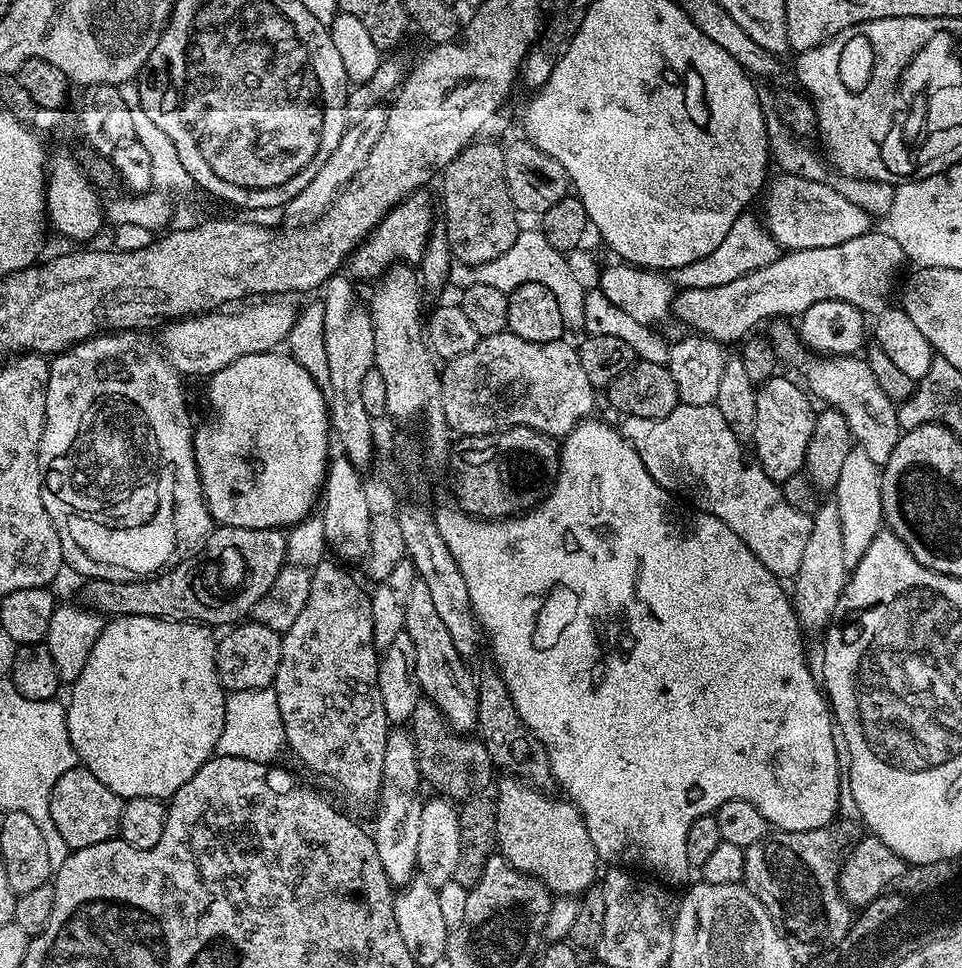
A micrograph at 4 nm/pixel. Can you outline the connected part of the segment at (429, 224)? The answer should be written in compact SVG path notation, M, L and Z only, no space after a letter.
M421 190L414 192L404 198L402 203L396 204L380 220L377 226L352 253L348 260L351 273L357 278L377 279L384 272L395 264L416 264L419 263L428 238L431 236L434 227L434 212L432 210L432 200L426 194L427 191Z

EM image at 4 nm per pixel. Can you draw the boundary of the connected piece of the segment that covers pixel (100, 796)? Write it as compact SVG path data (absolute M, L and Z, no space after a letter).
M77 766L66 770L62 778L54 786L48 799L50 818L54 818L54 826L58 826L58 834L66 838L69 849L94 846L98 842L106 842L117 835L120 826L121 797L115 796L86 767Z

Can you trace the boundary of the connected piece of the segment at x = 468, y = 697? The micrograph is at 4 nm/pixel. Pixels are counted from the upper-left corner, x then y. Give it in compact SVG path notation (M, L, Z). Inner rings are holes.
M419 578L408 584L410 599L406 602L406 622L404 631L410 634L410 642L414 642L414 658L416 659L416 677L420 683L420 691L438 706L438 710L448 720L454 731L468 734L476 727L478 718L478 680L468 669L469 661L458 654L454 641L450 638L450 630L442 622L436 611L430 590L426 582Z

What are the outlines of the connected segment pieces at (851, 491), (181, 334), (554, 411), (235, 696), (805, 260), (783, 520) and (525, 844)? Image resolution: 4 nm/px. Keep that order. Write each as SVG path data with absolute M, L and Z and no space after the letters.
M853 446L842 461L842 474L838 474L834 489L834 503L842 518L842 554L850 566L855 566L862 554L866 554L870 542L874 542L884 524L881 471L881 465L876 464L874 458L870 458L870 454L859 446Z
M268 298L263 302L253 303L256 304L253 308L244 308L241 312L230 313L229 316L227 311L213 310L207 314L171 321L163 329L162 351L168 357L169 364L185 377L207 378L222 370L222 366L230 366L230 362L246 354L279 349L287 341L298 313L295 307L292 309L280 300L283 299Z
M505 330L483 337L472 352L447 361L440 378L440 405L449 429L457 437L507 428L533 428L553 438L574 431L580 421L593 415L597 393L582 371L579 351L566 341L526 342Z
M275 687L259 688L258 690L242 690L241 692L228 692L224 697L226 702L226 718L222 722L222 734L216 743L215 755L229 756L230 758L246 758L250 762L268 764L280 751L285 751L284 727L282 714L278 714L278 698Z
M869 230L868 232L846 240L836 246L826 248L808 248L789 250L781 253L774 262L756 271L748 272L732 282L723 283L716 287L685 287L673 297L673 315L682 323L690 326L691 331L706 335L721 344L727 342L739 343L745 339L760 322L770 318L796 318L813 304L826 300L849 301L865 315L880 315L890 306L888 300L896 278L903 266L906 257L902 246L895 242L892 235L886 230Z
M679 404L666 418L651 420L637 416L623 417L622 435L634 446L638 458L642 458L642 466L667 492L677 497L685 496L693 500L695 507L701 512L708 512L714 518L726 522L746 546L770 570L781 578L794 578L798 574L798 566L802 566L802 553L806 551L806 541L810 538L812 516L807 512L794 510L784 497L784 489L777 481L768 477L755 459L744 457L745 446L742 440L734 434L727 425L726 419L716 409L714 404L706 406L690 406Z
M505 775L503 779L494 788L499 855L519 872L541 880L553 894L579 897L589 891L598 880L598 857L594 842L590 842L590 830L586 830L586 822L576 805L567 798L555 800L555 795L531 788L515 776Z

